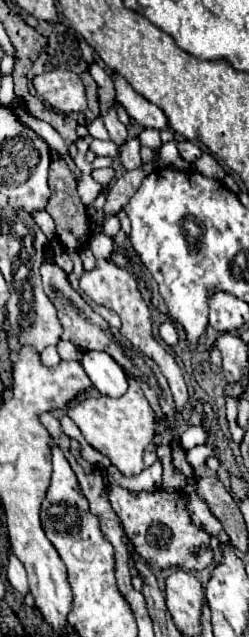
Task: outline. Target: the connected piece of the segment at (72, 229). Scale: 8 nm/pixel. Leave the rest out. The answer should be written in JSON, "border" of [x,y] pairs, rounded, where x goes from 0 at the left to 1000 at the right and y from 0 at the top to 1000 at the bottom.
{"border":[[[225,251],[225,254],[201,257],[201,279],[193,279],[193,289],[201,289],[201,301],[209,301],[209,308],[201,308],[201,314],[193,314],[185,333],[217,342],[217,352],[225,352],[225,370],[233,370],[233,377],[241,377],[241,383],[257,386],[265,399],[273,399],[273,402],[289,405],[289,411],[297,411],[297,424],[273,430],[273,443],[281,443],[289,452],[297,452],[305,458],[317,458],[329,463],[329,468],[361,477],[361,484],[369,484],[378,490],[394,490],[394,493],[402,493],[442,512],[474,515],[474,512],[482,512],[482,499],[474,499],[474,493],[450,490],[450,487],[434,487],[434,484],[394,480],[386,474],[369,474],[361,468],[337,465],[317,452],[317,440],[341,424],[313,396],[321,396],[321,389],[361,377],[361,370],[369,370],[369,358],[361,358],[353,336],[345,336],[345,323],[321,317],[321,308],[313,308],[313,301],[305,301],[305,279],[297,279],[297,273],[281,270],[281,264],[273,264],[273,257],[265,257],[257,251]]]}

